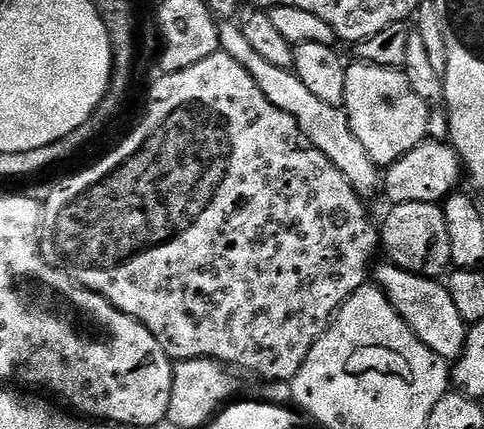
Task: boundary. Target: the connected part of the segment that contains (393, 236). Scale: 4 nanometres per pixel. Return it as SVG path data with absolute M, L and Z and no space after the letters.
M430 202L429 204L394 204L391 211L381 221L381 250L388 254L390 265L399 266L410 274L419 274L423 278L438 279L448 273L451 266L449 256L449 228L445 224L442 205Z

